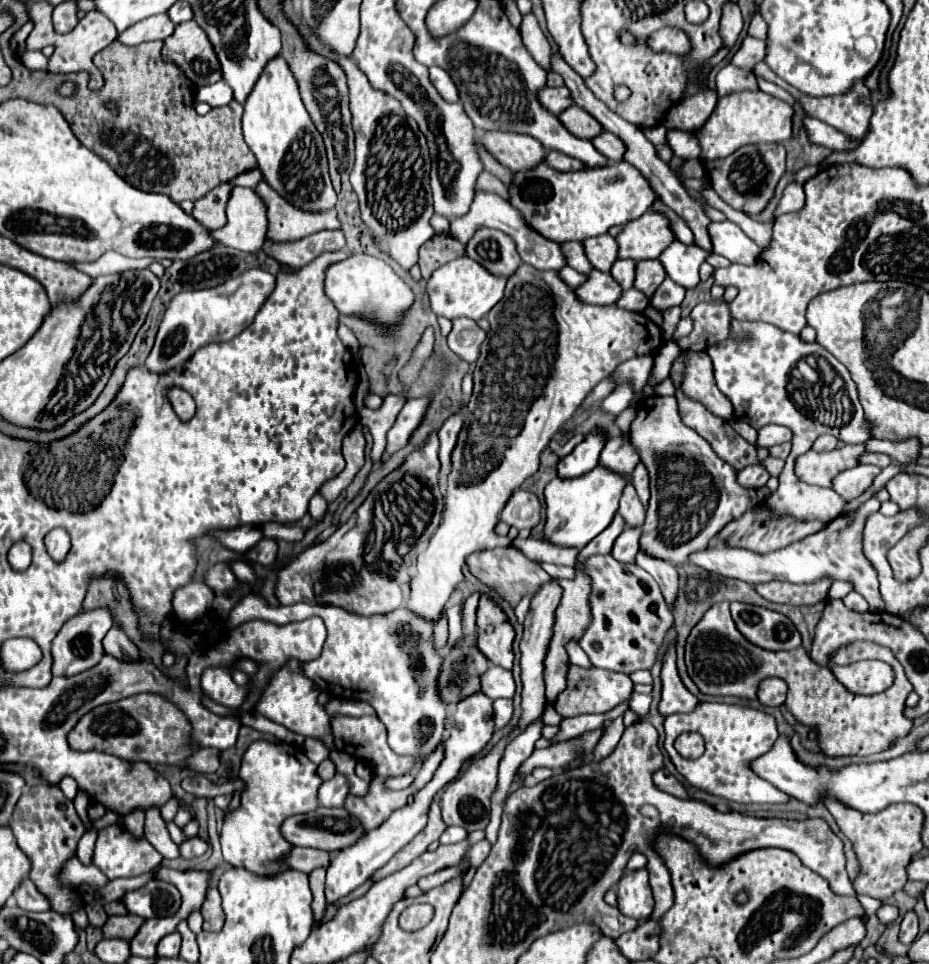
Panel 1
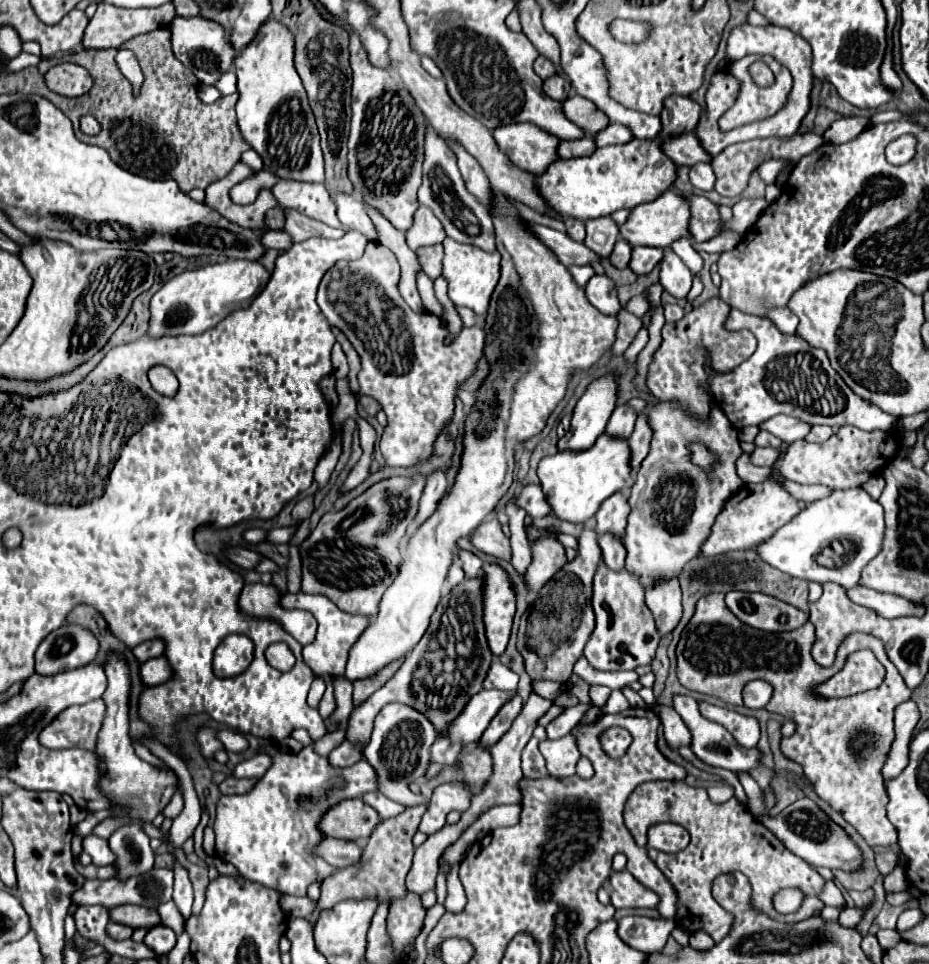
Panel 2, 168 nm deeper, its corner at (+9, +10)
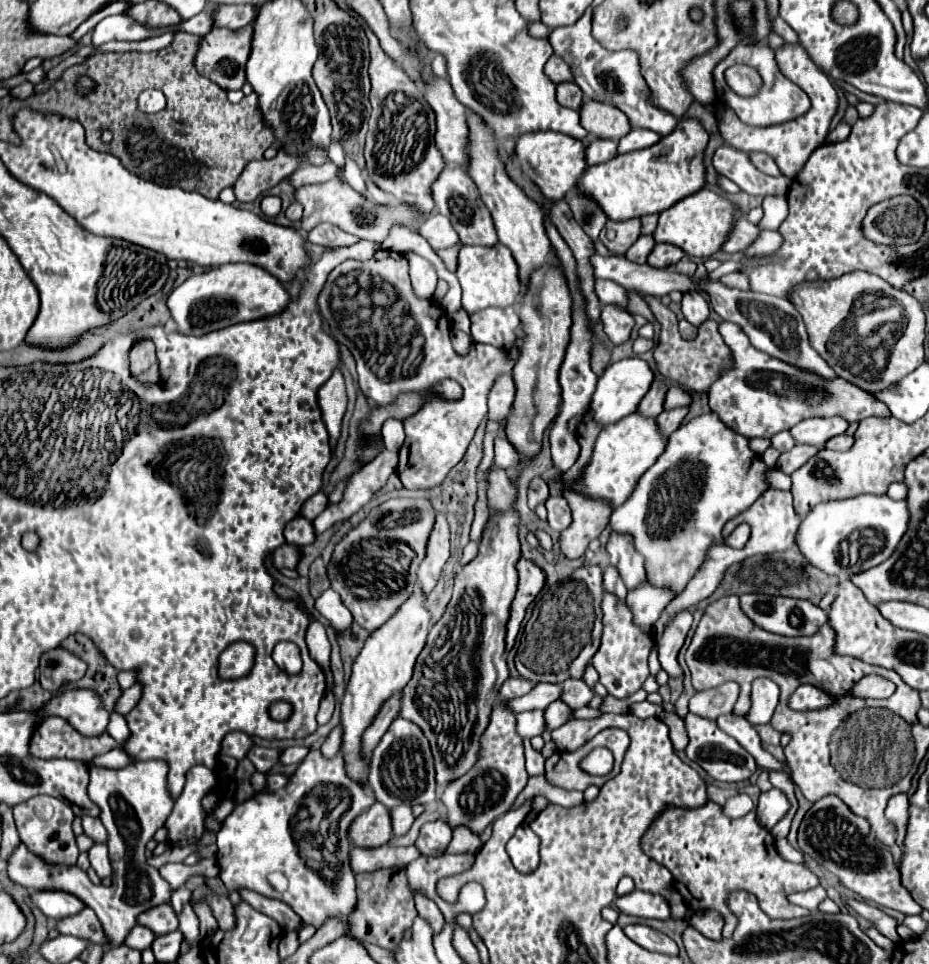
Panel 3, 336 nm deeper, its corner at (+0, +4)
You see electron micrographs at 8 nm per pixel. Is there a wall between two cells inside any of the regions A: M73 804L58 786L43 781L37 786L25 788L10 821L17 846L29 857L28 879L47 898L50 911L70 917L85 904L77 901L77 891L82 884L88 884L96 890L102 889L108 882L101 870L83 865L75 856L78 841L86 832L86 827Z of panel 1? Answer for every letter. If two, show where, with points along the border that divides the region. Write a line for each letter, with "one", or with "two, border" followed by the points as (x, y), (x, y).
A: two, border (74, 856), (61, 868), (59, 878), (64, 883), (69, 883), (77, 889)

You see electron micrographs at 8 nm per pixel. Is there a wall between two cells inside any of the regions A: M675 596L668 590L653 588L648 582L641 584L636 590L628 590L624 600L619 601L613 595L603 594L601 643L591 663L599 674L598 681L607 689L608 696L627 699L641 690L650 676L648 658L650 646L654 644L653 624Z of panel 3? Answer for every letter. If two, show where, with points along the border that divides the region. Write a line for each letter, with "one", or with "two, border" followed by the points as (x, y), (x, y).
A: two, border (624, 600), (624, 605), (632, 616), (632, 622), (643, 631), (651, 632)

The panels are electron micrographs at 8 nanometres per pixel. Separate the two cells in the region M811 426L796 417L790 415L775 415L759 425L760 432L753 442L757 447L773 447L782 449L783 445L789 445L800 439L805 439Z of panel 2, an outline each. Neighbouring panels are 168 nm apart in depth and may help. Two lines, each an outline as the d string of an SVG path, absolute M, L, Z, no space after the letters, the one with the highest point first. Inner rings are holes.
M784 414L769 417L759 425L759 429L779 437L786 445L805 439L810 428L809 423Z
M760 430L756 440L753 442L757 447L773 447L782 449L784 442L780 440L779 437L772 435L772 433L767 433L764 430Z

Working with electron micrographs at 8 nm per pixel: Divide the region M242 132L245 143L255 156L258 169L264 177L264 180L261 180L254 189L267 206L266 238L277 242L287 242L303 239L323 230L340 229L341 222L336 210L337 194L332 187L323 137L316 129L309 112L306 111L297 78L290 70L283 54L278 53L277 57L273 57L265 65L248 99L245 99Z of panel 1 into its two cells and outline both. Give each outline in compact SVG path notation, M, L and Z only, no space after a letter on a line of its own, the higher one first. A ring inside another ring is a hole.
M278 53L265 65L248 99L245 99L242 132L265 182L278 195L302 210L315 212L336 207L337 194L332 187L323 137L306 111L297 78L283 54Z
M261 180L254 189L266 203L268 220L266 238L272 241L295 241L312 233L341 227L336 207L315 212L302 210L292 205L287 198L278 195L265 180Z

